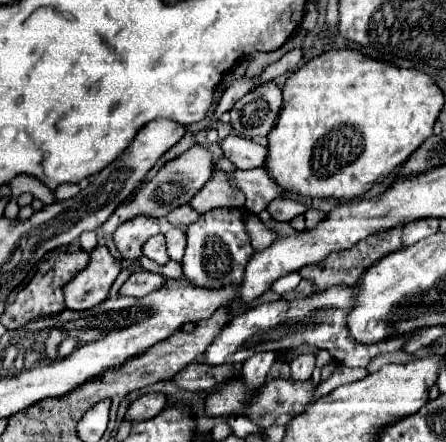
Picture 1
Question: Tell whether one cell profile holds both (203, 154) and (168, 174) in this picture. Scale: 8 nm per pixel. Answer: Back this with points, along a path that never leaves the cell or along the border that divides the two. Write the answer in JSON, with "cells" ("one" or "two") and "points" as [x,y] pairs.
{"cells":"one","points":[[168,173]]}

